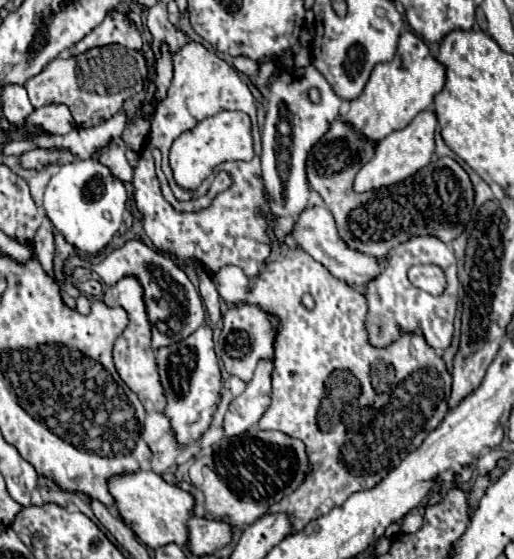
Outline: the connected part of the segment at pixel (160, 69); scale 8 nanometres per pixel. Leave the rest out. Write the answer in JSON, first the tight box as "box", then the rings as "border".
{"box":[155,45,173,101],"border":[[[163,45],[161,49],[161,57],[159,57],[159,63],[157,63],[157,79],[155,79],[155,85],[157,85],[157,101],[161,101],[167,93],[167,87],[171,83],[171,77],[173,77],[173,65],[171,65],[171,53],[167,49],[167,45]]]}

